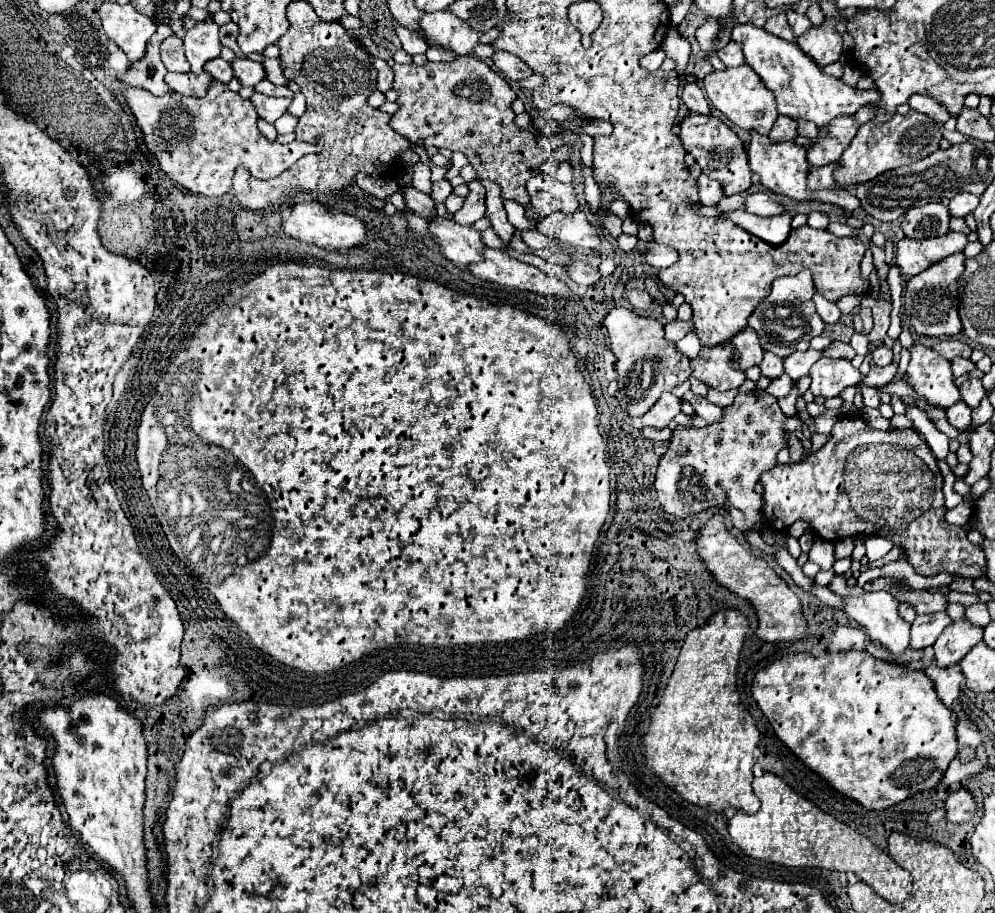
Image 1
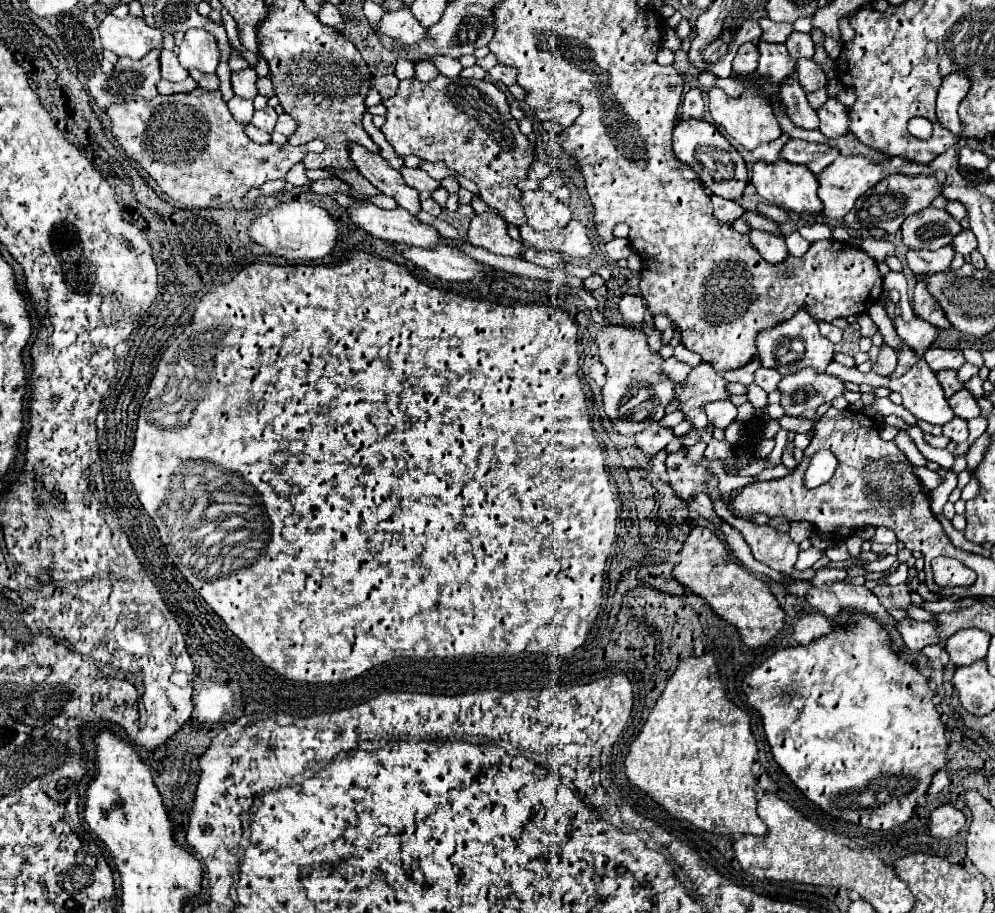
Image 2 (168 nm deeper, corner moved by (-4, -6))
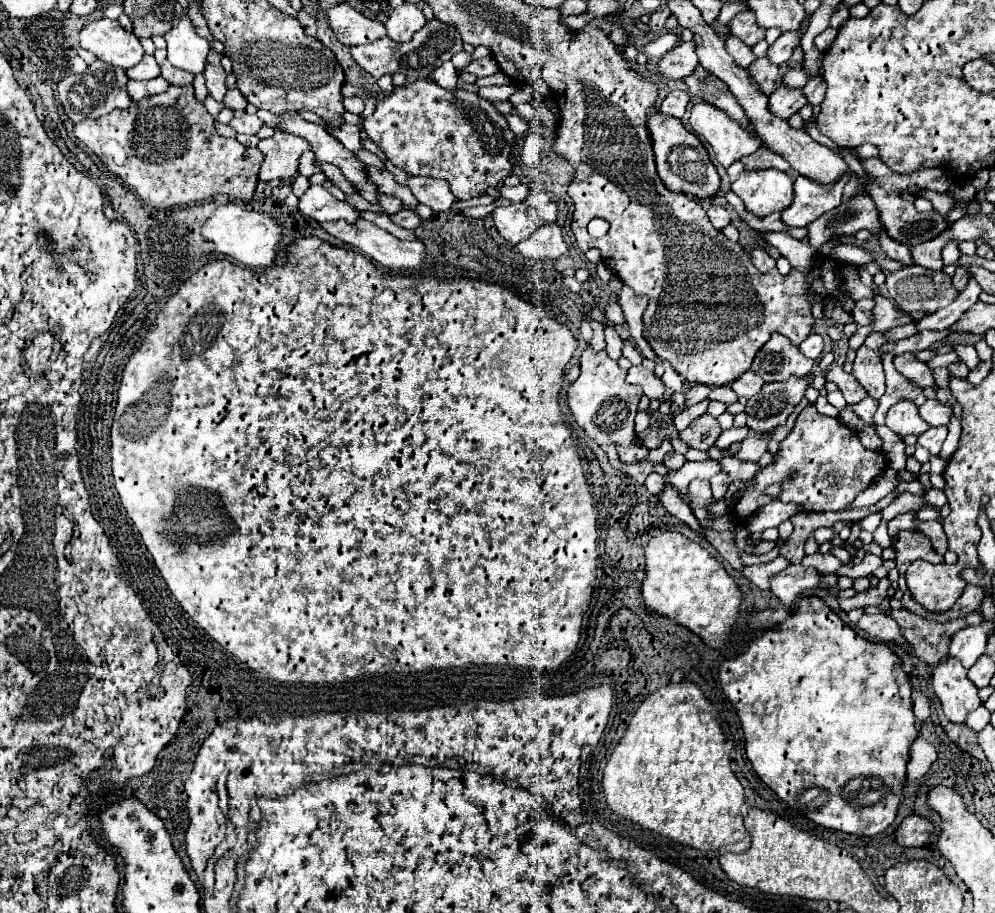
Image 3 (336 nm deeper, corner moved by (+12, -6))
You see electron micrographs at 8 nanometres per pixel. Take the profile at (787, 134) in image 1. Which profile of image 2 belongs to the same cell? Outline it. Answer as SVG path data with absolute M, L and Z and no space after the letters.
M782 133L780 139L776 139L776 141L772 141L772 143L764 143L764 145L760 145L756 151L752 151L754 161L760 161L760 159L764 159L764 161L768 161L768 163L776 161L776 159L780 157L780 147L786 143L786 137L788 137L788 135Z

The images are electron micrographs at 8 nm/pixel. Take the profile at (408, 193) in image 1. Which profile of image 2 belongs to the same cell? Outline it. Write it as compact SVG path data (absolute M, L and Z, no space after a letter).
M352 143L350 145L350 159L354 161L360 175L364 175L374 187L378 187L384 195L394 197L400 207L418 215L422 211L418 191L408 187L400 175L400 171L392 169L380 153L370 153L368 149Z

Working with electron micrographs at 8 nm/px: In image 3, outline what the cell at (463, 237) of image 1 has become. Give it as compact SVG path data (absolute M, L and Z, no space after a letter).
M312 185L300 199L296 209L316 221L348 221L354 223L358 219L358 211L344 203L338 201L330 191L326 191L322 185Z

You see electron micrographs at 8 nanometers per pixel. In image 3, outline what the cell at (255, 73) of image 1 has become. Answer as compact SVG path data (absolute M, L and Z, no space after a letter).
M206 65L204 77L206 77L206 87L208 87L210 97L214 97L216 101L222 101L226 95L226 87L224 87L226 73L224 73L222 65Z

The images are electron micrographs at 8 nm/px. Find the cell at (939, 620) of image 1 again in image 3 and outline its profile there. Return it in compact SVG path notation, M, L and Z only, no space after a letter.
M874 613L874 615L862 615L856 623L856 627L866 633L870 641L894 641L900 637L900 627L896 621L884 613Z

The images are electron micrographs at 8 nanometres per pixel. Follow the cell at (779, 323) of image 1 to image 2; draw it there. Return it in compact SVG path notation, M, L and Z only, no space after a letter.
M804 309L796 311L792 319L786 319L784 323L770 327L768 331L760 331L760 335L756 337L756 343L758 343L758 355L762 361L762 367L772 367L782 375L800 371L804 367L824 371L834 355L834 343L828 343L828 339L820 335L816 319L812 319L812 315L808 315L808 311Z

